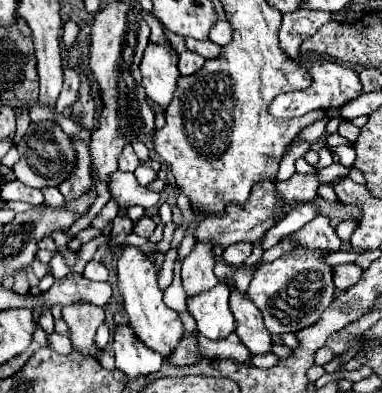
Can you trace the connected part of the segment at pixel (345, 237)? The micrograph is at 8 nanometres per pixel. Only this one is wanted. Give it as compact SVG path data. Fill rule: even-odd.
M350 220L350 222L342 222L342 224L336 226L336 234L338 234L338 238L340 238L342 242L348 242L354 230L356 230L356 222L354 222L354 220Z

